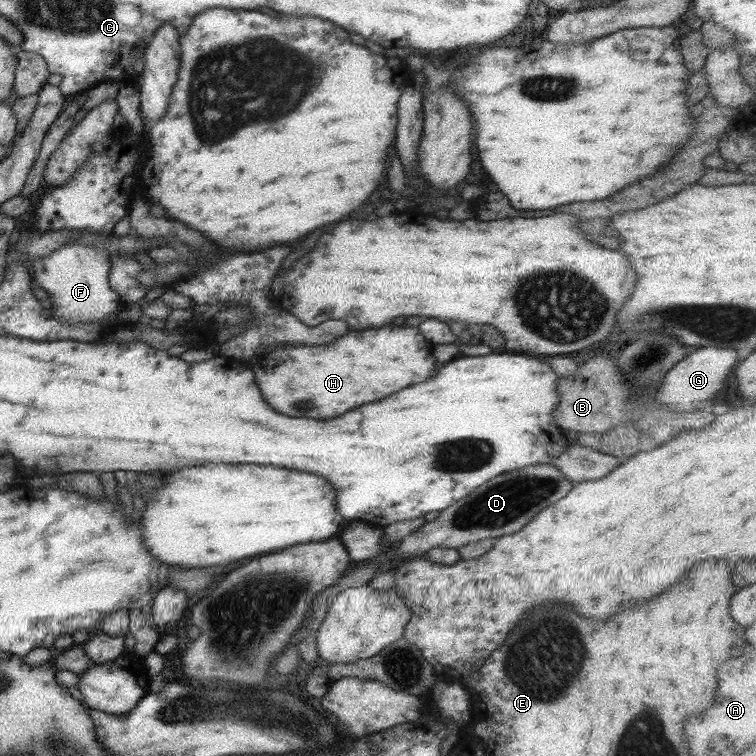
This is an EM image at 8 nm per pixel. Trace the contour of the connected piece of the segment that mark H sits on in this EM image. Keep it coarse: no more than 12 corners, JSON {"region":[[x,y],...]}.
{"region":[[417,328],[281,346],[251,366],[275,412],[327,420],[429,380]]}

